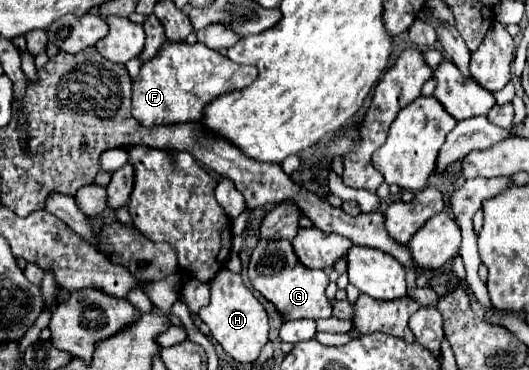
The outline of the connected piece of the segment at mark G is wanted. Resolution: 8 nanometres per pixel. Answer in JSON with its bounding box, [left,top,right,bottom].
[248,238,332,320]

